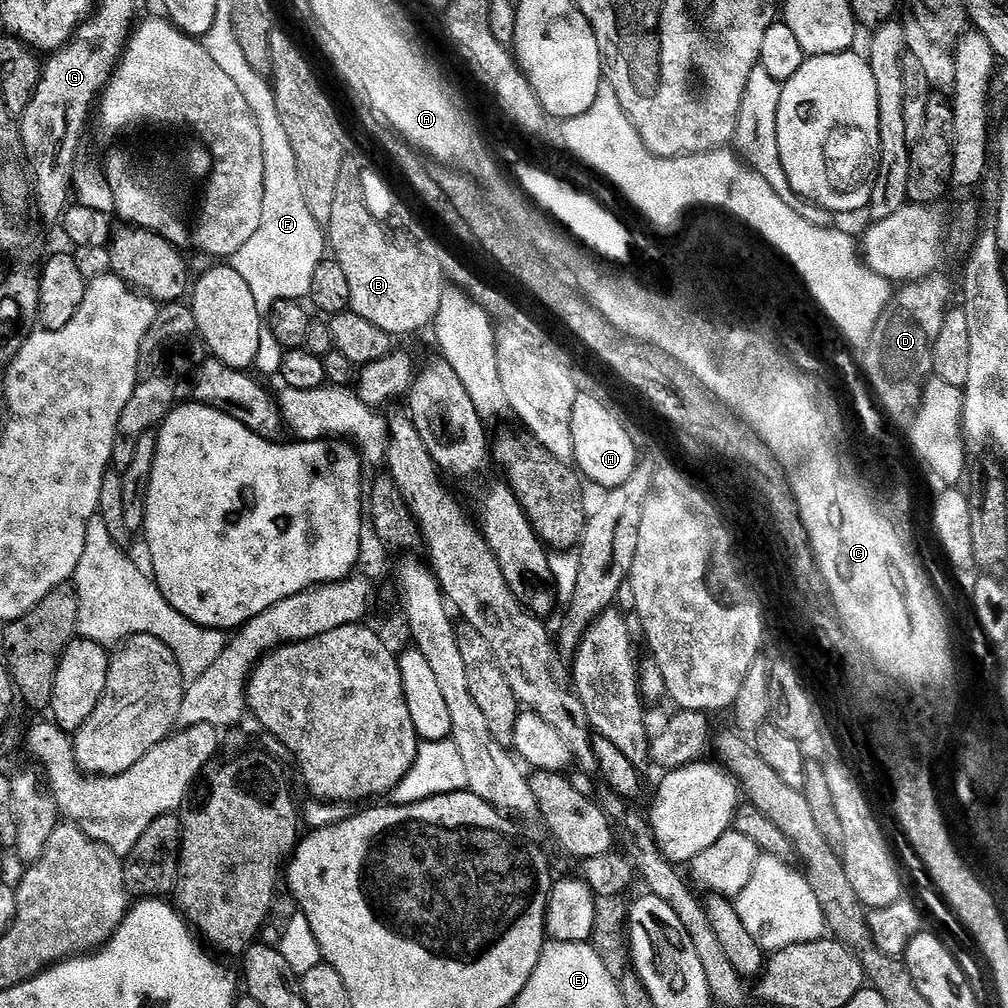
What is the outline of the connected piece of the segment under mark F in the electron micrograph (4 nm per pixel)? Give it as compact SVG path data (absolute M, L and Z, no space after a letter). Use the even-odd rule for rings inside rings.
M284 140L268 142L268 152L262 150L262 218L250 242L246 242L246 246L242 246L242 250L238 250L230 260L232 268L250 286L250 293L260 310L272 309L279 300L300 302L311 297L314 270L318 270L318 266L326 259L326 232L314 214L310 214L306 198L302 198L294 146Z

